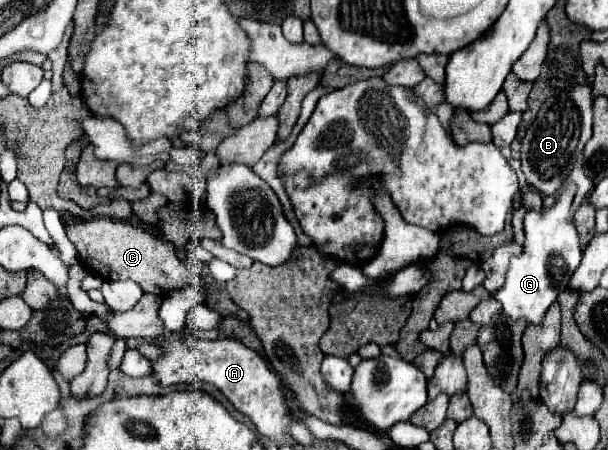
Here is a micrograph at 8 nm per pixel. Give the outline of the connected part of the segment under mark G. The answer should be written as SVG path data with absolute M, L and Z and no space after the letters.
M566 185L550 209L542 207L542 211L528 211L524 217L524 249L518 257L510 259L506 281L494 295L502 303L504 313L514 321L526 319L528 323L538 325L544 319L548 307L556 301L560 289L568 287L570 277L582 259L580 237L570 215L574 193L576 185Z

